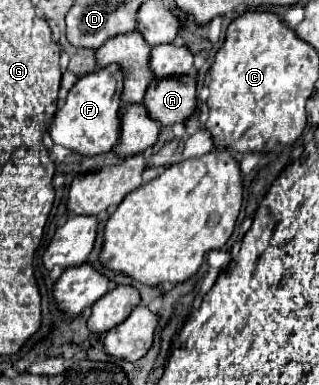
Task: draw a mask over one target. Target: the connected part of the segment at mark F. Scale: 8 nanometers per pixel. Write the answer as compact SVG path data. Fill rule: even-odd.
M113 63L91 71L77 79L75 87L69 89L65 105L55 113L49 135L53 143L73 149L81 155L99 155L111 151L119 139L119 107L123 91L123 67Z

